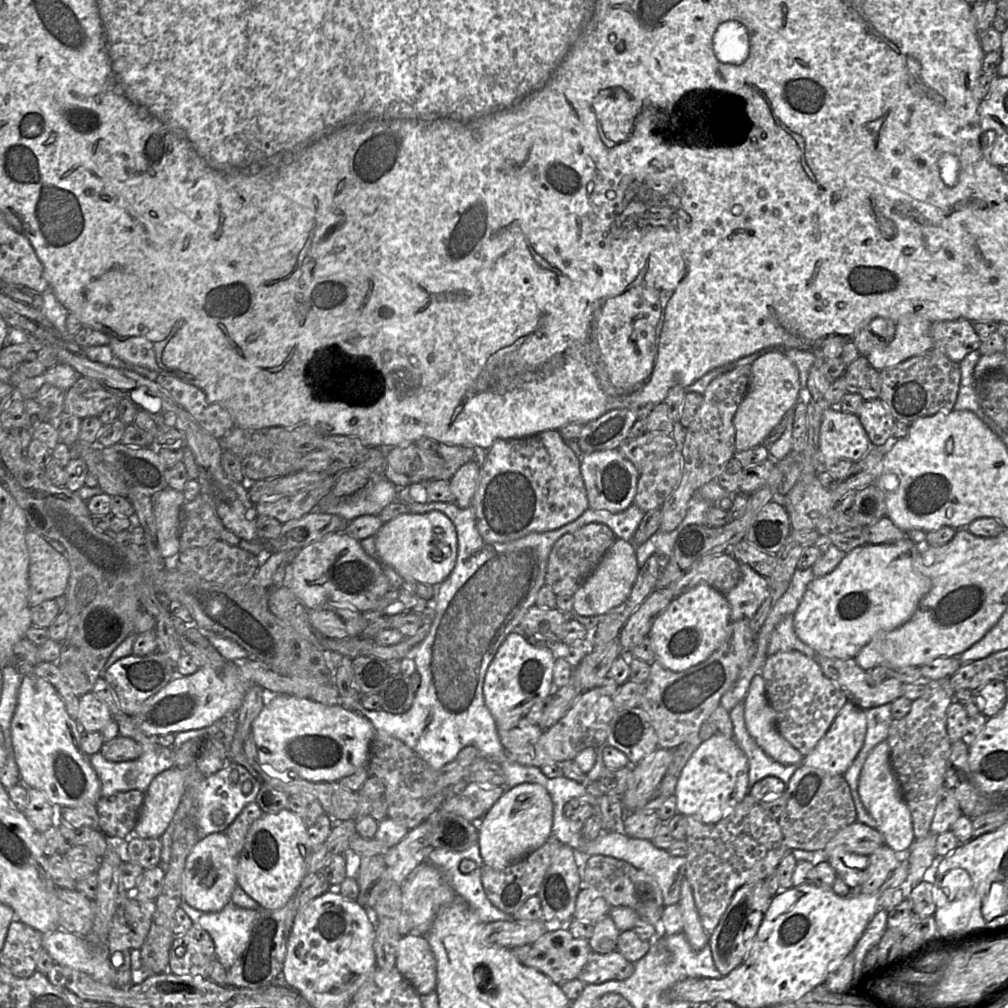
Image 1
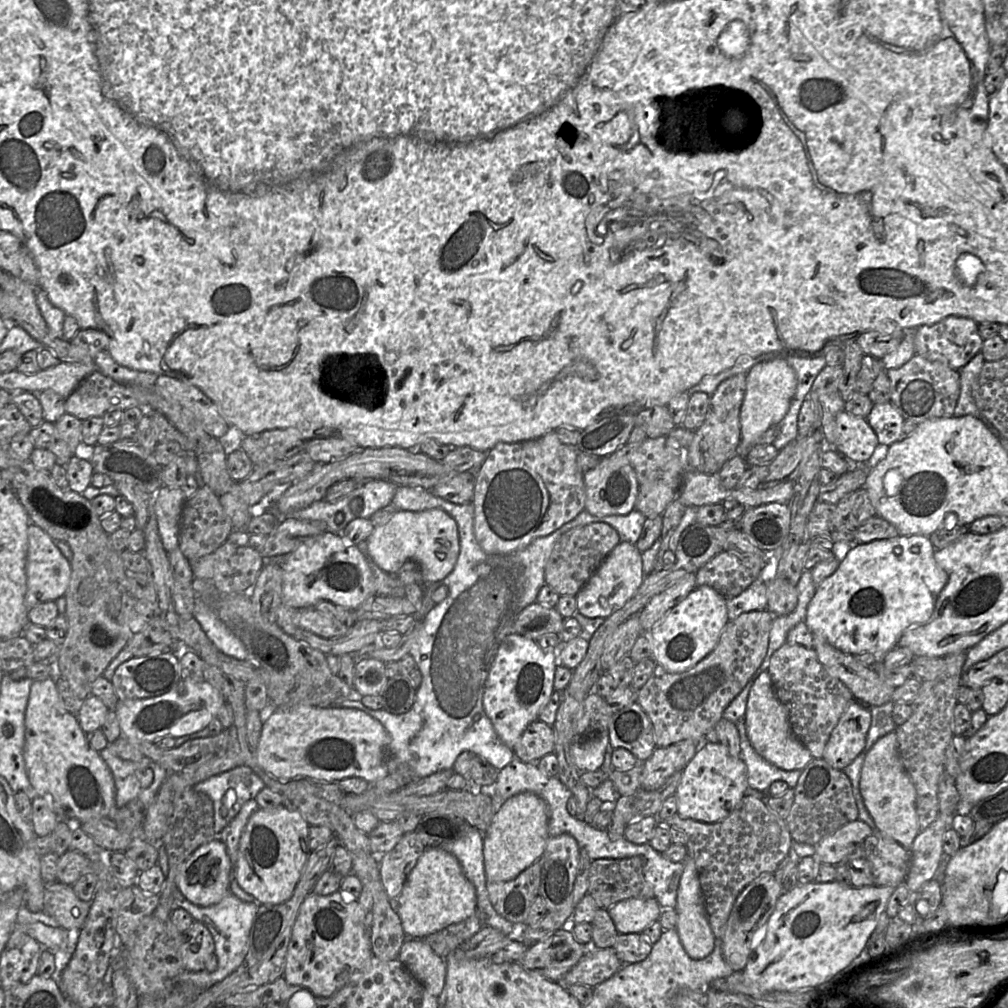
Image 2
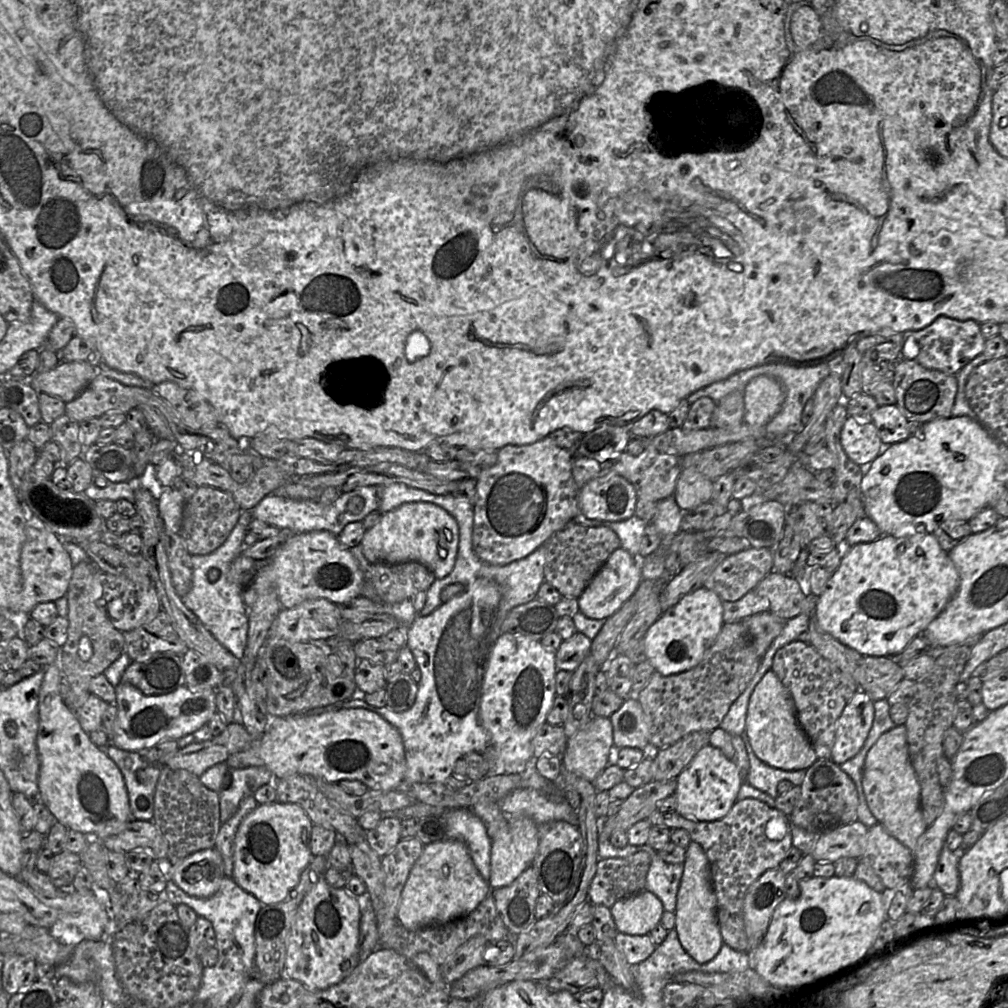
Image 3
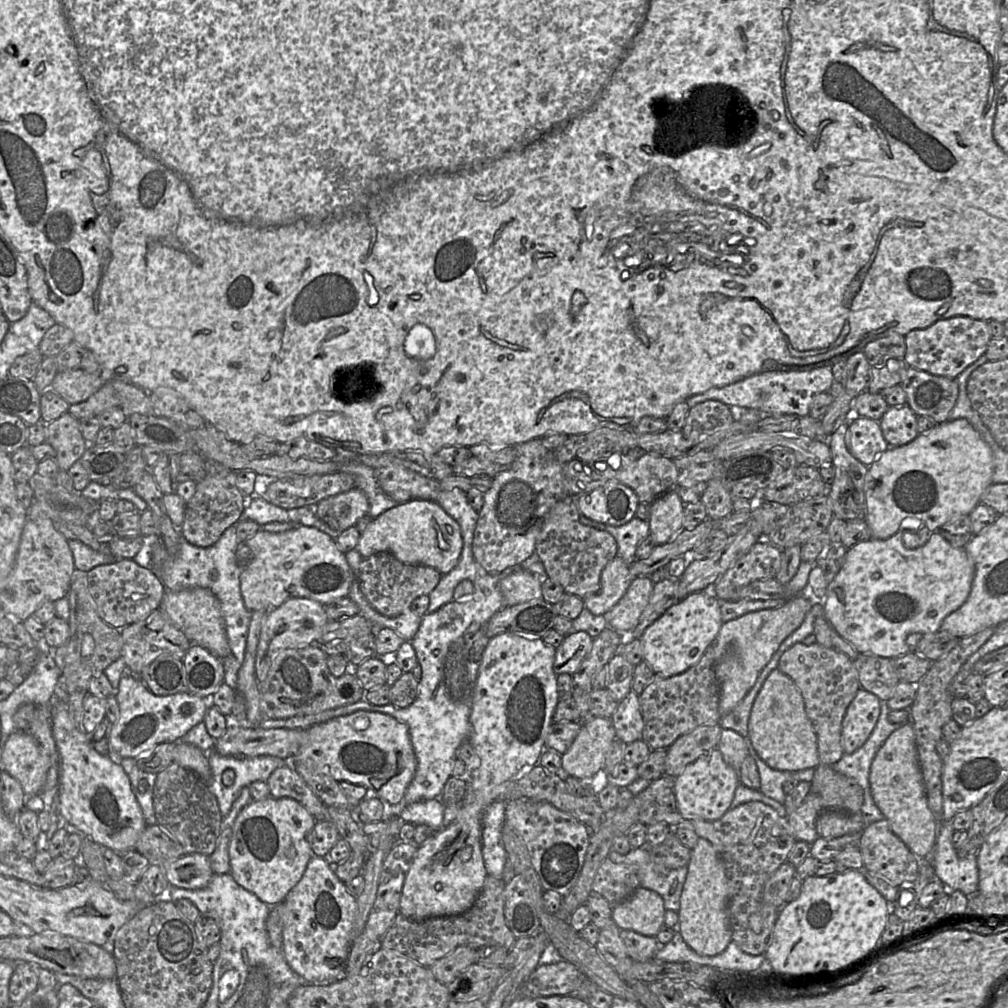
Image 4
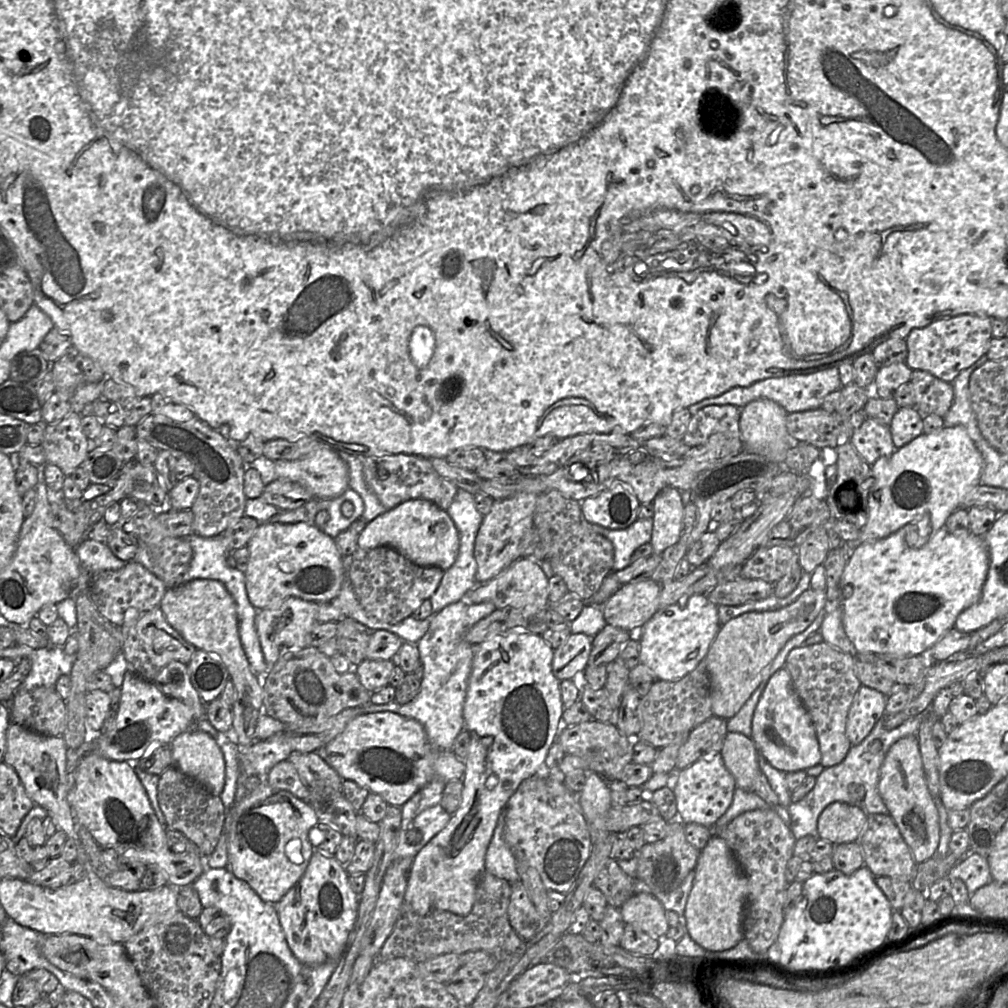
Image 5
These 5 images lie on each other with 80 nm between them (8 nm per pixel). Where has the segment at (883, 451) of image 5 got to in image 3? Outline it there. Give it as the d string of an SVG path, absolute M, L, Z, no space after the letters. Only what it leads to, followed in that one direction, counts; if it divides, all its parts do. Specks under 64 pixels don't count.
M849 415L841 430L841 444L847 456L860 466L879 456L882 441L872 422L860 423Z

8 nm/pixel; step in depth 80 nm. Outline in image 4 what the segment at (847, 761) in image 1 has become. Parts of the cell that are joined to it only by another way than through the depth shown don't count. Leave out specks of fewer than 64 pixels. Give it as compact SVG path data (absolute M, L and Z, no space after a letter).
M859 688L842 722L842 746L845 754L859 749L871 735L880 714L881 700Z

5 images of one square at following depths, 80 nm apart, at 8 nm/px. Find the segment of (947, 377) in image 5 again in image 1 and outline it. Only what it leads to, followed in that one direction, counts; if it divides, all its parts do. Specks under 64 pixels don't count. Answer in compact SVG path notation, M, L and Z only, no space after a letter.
M966 319L932 323L930 336L933 348L955 363L960 363L967 354L977 350L981 340Z

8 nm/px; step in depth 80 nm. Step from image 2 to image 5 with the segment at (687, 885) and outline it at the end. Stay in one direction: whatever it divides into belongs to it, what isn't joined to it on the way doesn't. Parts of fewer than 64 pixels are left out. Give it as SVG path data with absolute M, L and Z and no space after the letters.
M714 835L700 851L694 871L695 879L684 911L687 933L705 950L731 949L744 938L742 919L748 895L747 879L726 841Z

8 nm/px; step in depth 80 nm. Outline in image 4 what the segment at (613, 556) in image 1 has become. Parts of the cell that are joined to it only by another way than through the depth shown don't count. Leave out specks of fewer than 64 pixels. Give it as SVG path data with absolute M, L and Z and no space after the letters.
M620 557L613 558L602 570L599 591L583 600L584 608L594 615L608 613L624 596L634 579L629 567Z

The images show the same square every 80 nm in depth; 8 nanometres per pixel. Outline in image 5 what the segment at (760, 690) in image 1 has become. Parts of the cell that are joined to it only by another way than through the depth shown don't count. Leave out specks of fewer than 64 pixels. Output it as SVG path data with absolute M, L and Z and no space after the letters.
M786 668L777 670L769 679L755 708L752 740L759 753L782 772L806 770L821 762L821 751L812 719L797 695L791 674Z

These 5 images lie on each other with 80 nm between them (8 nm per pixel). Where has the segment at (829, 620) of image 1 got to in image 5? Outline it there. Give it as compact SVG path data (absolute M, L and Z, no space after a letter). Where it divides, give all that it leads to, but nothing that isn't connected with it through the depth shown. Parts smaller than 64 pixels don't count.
M908 523L908 525L906 524L905 527L900 528L893 534L883 539L864 543L851 552L839 583L839 604L842 611L844 630L857 653L888 654L897 655L899 657L923 655L945 632L954 627L958 615L975 604L981 597L989 565L988 550L983 536L976 536L971 533L969 535L955 535L945 527L942 527L931 536L925 545L920 548L911 548L907 545L905 536L908 531L916 527L917 526Z

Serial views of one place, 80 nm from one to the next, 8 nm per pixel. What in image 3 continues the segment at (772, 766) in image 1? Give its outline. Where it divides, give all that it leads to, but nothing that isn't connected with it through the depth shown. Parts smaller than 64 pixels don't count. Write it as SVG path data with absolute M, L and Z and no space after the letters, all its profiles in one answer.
M744 732L741 737L745 744L750 762L750 768L746 779L748 784L766 792L773 798L779 795L777 786L782 780L789 780L795 786L800 786L802 784L806 770L782 770L764 763L754 753L746 732Z

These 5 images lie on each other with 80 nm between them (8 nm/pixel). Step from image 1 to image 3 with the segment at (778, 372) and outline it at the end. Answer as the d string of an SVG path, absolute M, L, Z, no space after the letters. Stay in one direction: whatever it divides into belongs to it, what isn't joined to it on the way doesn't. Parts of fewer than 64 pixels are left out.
M753 377L744 389L744 419L750 426L765 426L781 409L785 400L782 384L773 377Z

